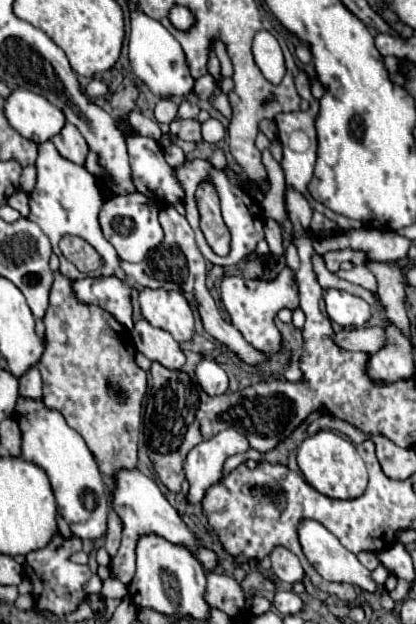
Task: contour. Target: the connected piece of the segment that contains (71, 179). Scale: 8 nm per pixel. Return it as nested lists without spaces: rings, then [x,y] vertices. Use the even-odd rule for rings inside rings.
[[[45,141],[39,145],[39,157],[37,157],[35,169],[37,169],[37,185],[29,193],[29,207],[31,207],[29,219],[35,221],[49,237],[53,251],[61,259],[61,269],[59,269],[61,275],[65,275],[69,279],[83,279],[83,277],[97,277],[97,275],[117,275],[119,279],[125,279],[125,273],[121,271],[121,265],[119,265],[119,257],[117,257],[113,245],[103,237],[101,227],[99,227],[97,215],[99,215],[99,209],[103,203],[101,203],[97,179],[89,171],[85,171],[85,167],[61,157],[57,147],[53,145],[53,141]],[[67,233],[83,237],[105,259],[105,265],[91,273],[77,271],[77,267],[73,267],[73,263],[67,261],[59,251],[59,239],[61,239],[61,235],[67,235]]]

